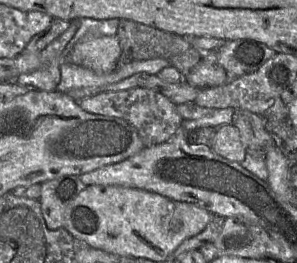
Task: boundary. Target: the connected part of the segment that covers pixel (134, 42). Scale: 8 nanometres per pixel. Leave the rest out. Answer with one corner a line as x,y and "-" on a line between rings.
128,19
119,20
116,36
122,48
118,65
124,65
133,61
166,58
169,59
171,66
180,71
183,78
201,61
203,52
217,51
226,43
224,39
212,37
183,37

